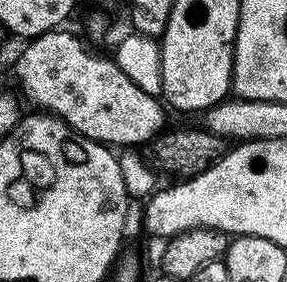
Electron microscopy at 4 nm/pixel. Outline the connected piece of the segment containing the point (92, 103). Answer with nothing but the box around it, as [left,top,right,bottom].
[16,29,166,149]

